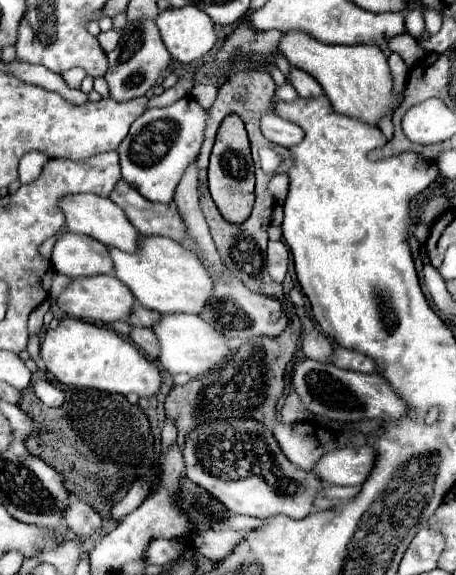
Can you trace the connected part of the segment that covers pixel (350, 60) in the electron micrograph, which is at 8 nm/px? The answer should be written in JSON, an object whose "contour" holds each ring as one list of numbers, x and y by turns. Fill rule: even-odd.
{"contour":[[285,32,279,50,287,56,291,66,309,72,321,84,323,92,327,92,333,110,339,114,359,118,365,124,377,128,379,120,383,116,393,116,395,108,403,102,403,92,393,92,393,78,387,66,387,58,377,46,323,44,319,40,313,40,313,36,305,36,303,32]]}

